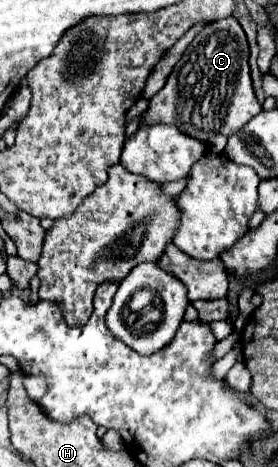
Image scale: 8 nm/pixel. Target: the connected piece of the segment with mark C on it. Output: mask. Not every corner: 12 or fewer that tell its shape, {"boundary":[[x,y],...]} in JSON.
{"boundary":[[234,16],[184,50],[140,126],[208,142],[262,110]]}

